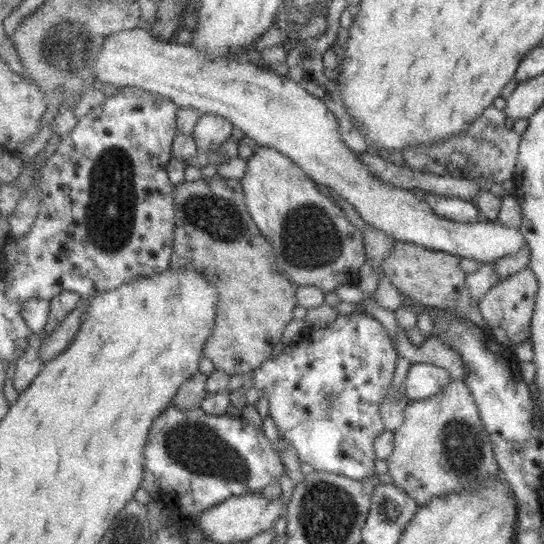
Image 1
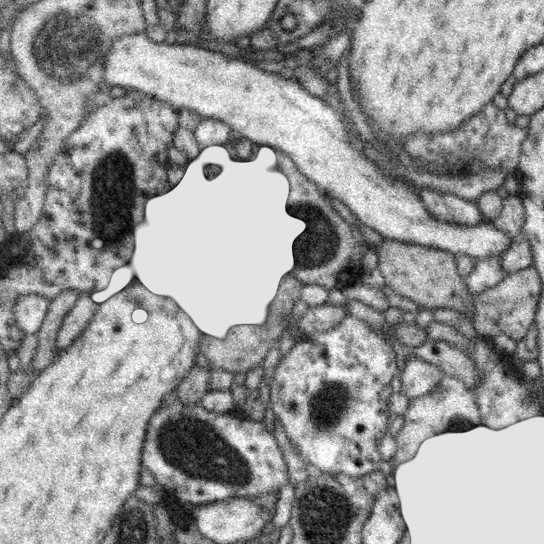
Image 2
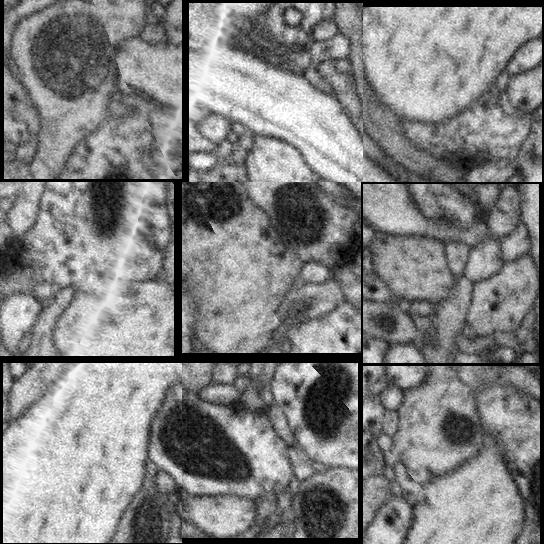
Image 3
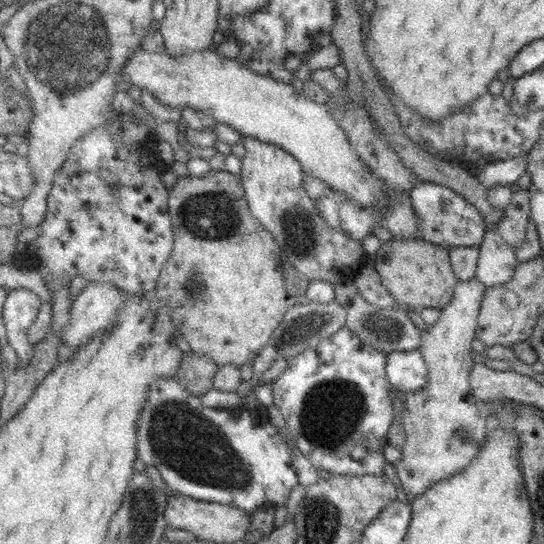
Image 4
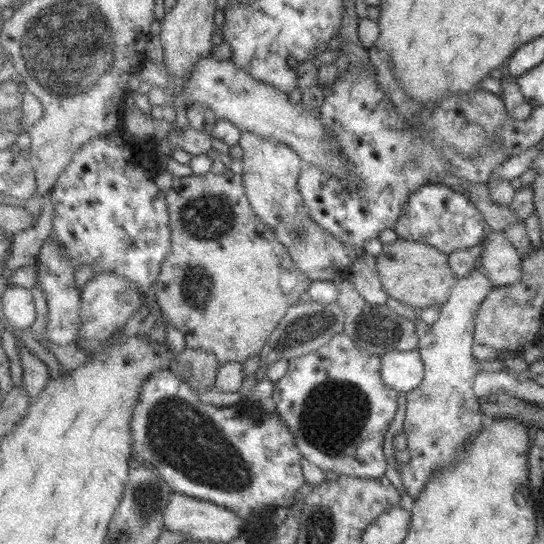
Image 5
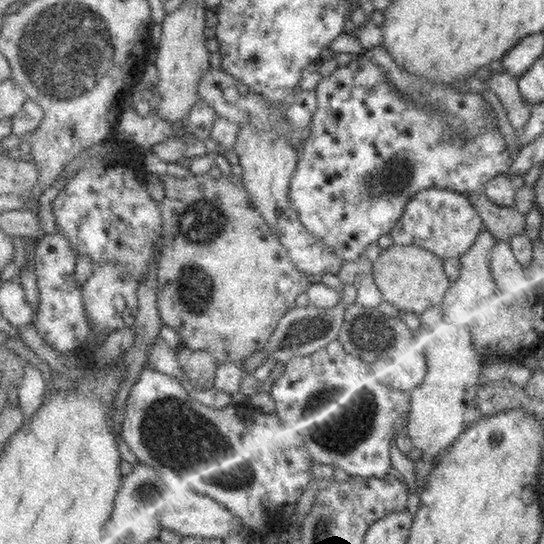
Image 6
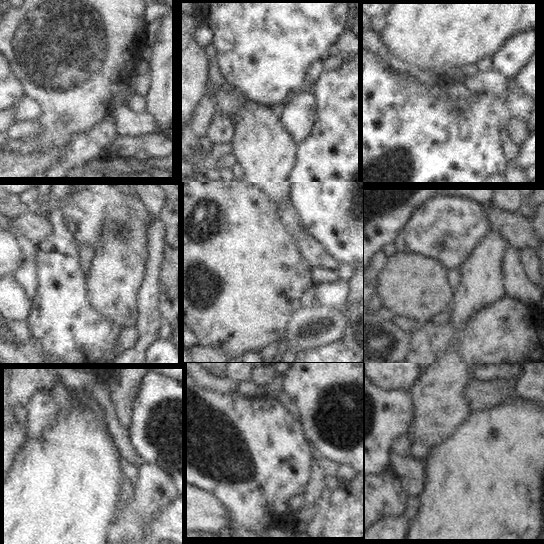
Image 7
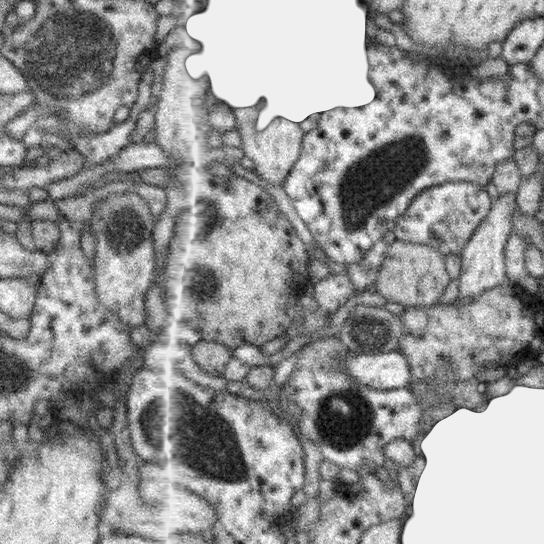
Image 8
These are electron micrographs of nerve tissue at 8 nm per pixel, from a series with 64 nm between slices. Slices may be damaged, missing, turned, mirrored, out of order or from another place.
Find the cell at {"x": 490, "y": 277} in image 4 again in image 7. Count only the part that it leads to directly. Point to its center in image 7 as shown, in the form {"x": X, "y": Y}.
{"x": 517, "y": 286}

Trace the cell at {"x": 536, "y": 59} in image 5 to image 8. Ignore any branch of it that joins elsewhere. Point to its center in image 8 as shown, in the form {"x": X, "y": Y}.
{"x": 523, "y": 43}

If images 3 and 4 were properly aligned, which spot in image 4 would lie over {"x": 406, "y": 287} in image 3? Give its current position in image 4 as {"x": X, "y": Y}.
{"x": 413, "y": 295}

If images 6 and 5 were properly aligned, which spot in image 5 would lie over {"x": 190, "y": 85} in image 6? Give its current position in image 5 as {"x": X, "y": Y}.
{"x": 194, "y": 83}

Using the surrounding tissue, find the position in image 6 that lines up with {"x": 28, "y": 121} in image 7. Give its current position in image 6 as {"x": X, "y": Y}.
{"x": 34, "y": 128}

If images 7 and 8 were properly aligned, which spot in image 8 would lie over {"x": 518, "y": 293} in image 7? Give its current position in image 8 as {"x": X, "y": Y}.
{"x": 517, "y": 280}

